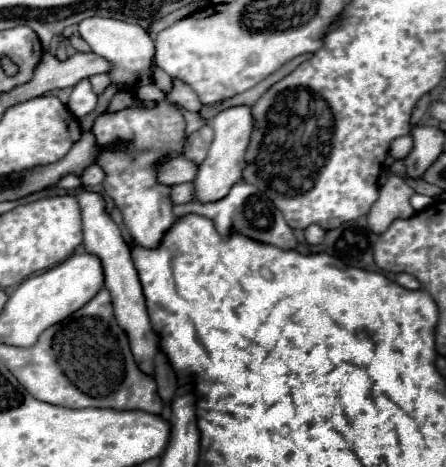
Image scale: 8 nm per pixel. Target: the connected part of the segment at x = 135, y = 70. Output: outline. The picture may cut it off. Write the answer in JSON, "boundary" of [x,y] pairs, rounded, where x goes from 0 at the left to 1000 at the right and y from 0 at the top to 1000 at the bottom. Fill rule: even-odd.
{"boundary":[[[206,34],[206,39],[188,39],[175,51],[175,73],[184,86],[193,86],[202,94],[206,111],[215,111],[220,120],[229,120],[256,137],[256,146],[247,150],[251,176],[283,180],[287,188],[305,188],[314,180],[341,176],[336,137],[341,137],[341,120],[345,120],[345,90],[332,77],[332,69],[318,64],[314,56],[300,56],[287,47],[265,47],[256,39]]]}

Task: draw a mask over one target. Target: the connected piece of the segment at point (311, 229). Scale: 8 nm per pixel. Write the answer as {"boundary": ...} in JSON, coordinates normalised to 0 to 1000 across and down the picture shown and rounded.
{"boundary":[[[700,480],[700,484],[691,484],[691,488],[682,493],[682,510],[686,510],[691,522],[717,522],[717,518],[726,514],[726,493],[722,493],[717,484]]]}

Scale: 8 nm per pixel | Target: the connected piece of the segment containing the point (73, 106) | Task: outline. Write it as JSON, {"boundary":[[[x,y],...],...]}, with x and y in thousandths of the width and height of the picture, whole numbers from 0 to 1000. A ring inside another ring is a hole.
{"boundary":[[[188,167],[188,171],[179,171],[179,176],[166,184],[148,231],[152,231],[152,240],[166,244],[166,248],[193,248],[197,240],[211,236],[211,227],[215,227],[215,201],[211,201],[211,193],[206,193],[206,184],[202,184],[202,171]]]}

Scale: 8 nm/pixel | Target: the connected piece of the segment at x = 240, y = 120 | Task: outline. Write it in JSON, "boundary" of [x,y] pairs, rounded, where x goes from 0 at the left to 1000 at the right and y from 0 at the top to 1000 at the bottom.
{"boundary":[[[529,227],[498,236],[471,257],[471,270],[480,278],[480,300],[471,308],[462,343],[448,351],[444,377],[435,385],[435,415],[444,433],[480,433],[489,424],[502,424],[516,411],[516,398],[525,390],[543,385],[543,364],[552,355],[547,330],[561,304],[561,287],[570,274],[570,253],[565,253],[565,231],[561,227]]]}

